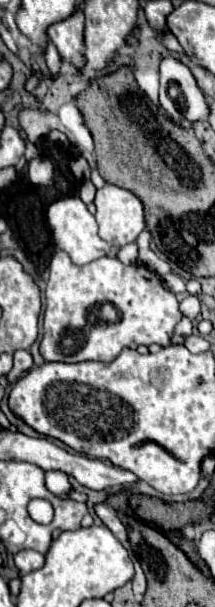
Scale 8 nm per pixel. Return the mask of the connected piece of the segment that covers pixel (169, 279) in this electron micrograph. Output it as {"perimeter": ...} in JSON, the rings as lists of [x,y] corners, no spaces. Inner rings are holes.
{"perimeter":[[[174,273],[164,275],[162,281],[164,281],[164,285],[166,285],[172,293],[182,293],[182,291],[186,291],[186,283],[184,283],[178,275],[174,275]]]}

